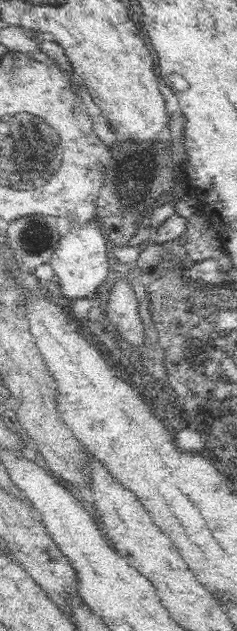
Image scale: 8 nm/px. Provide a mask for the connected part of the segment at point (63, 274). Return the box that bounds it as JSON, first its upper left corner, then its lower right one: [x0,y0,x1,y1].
[49,220,113,301]

